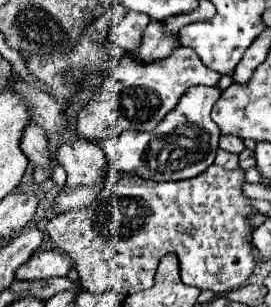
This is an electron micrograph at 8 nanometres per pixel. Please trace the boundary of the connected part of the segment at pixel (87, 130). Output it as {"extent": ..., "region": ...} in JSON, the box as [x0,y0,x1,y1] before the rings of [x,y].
{"extent":[78,47,220,145],"region":[[[176,47],[170,57],[156,63],[134,63],[132,57],[124,57],[114,75],[104,79],[100,91],[78,113],[78,135],[100,145],[100,139],[112,139],[118,131],[152,131],[168,111],[176,107],[180,97],[192,85],[218,85],[220,75],[200,61],[200,57],[188,47]]]}

